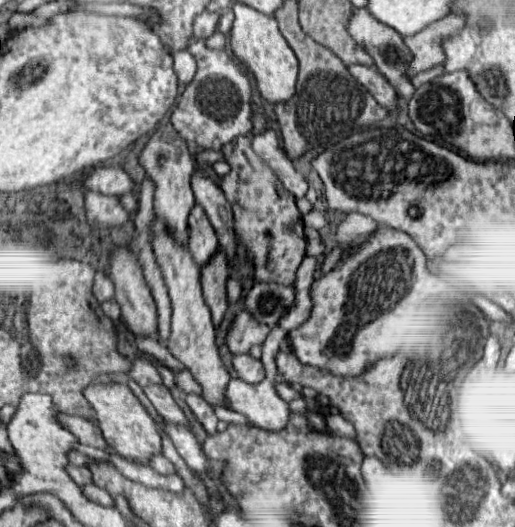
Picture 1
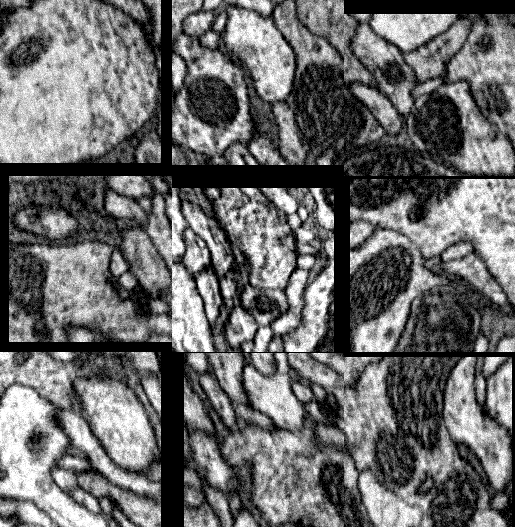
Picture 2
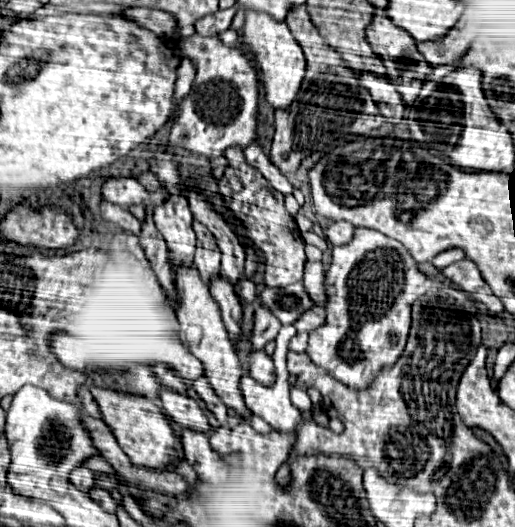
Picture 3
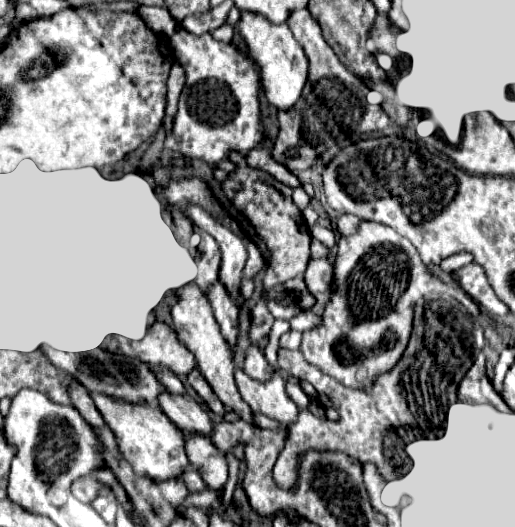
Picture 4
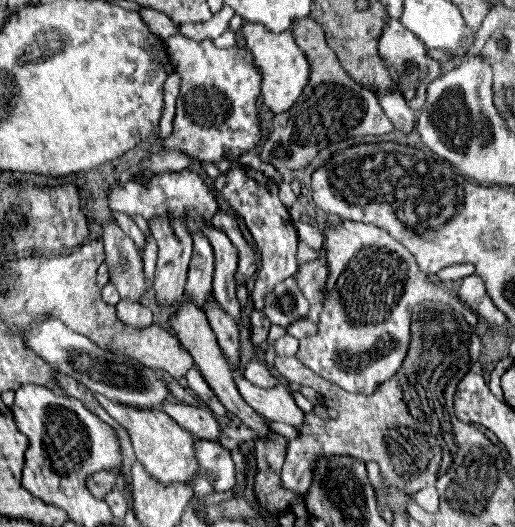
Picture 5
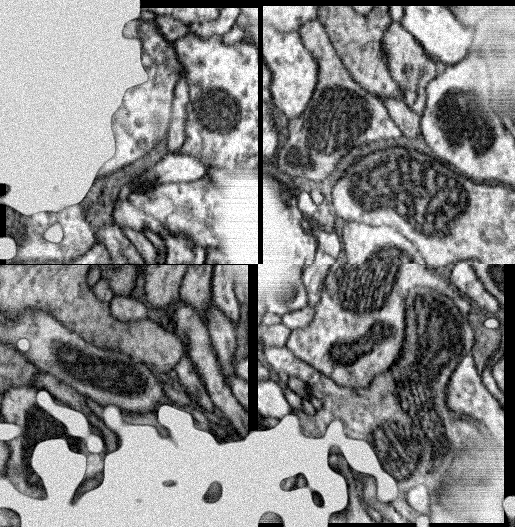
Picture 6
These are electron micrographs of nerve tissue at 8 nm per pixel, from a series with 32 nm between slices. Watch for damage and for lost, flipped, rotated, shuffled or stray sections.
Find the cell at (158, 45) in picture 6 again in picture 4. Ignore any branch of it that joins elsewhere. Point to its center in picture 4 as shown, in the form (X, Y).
(68, 93)

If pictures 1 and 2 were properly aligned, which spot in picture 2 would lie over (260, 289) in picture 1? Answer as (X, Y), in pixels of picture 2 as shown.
(251, 291)

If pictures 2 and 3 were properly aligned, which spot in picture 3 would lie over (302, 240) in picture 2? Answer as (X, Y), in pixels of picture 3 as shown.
(303, 228)

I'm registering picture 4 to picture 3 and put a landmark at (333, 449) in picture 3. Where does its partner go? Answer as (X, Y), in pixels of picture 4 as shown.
(331, 440)

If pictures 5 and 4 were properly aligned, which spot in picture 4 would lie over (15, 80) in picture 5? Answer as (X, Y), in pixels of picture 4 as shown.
(20, 92)

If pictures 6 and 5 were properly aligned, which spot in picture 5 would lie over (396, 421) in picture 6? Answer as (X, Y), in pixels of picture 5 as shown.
(408, 426)

